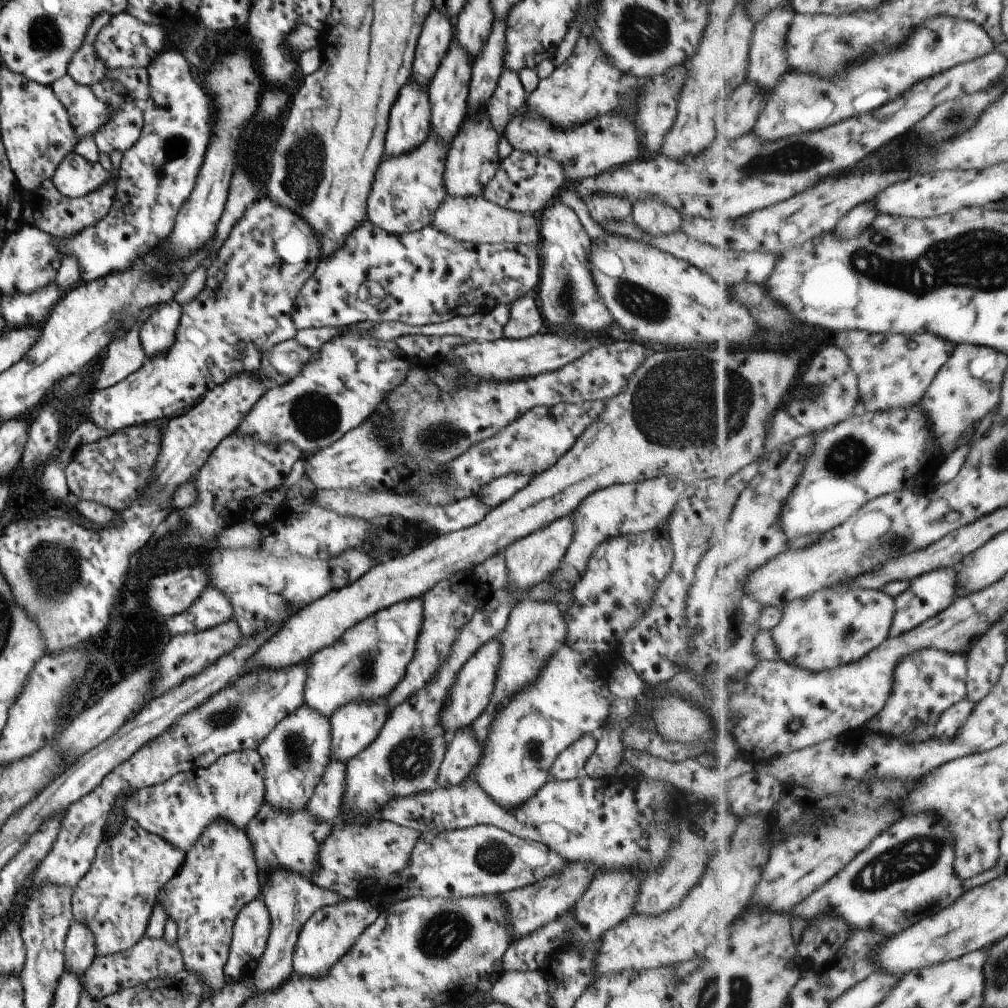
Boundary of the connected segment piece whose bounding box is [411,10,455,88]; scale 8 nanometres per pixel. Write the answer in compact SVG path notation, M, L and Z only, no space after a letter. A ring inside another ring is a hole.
M440 10L430 12L422 34L418 38L418 48L413 64L413 73L411 78L418 82L420 88L427 88L448 54L450 40L453 40L454 23L448 20L448 16L440 14Z

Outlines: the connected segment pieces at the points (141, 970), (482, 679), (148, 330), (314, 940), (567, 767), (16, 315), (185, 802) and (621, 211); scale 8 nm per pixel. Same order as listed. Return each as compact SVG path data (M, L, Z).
M144 935L132 948L120 953L96 957L88 970L81 977L82 989L99 1001L121 989L137 986L140 983L149 983L162 976L177 975L184 969L184 956L178 944L168 944L164 938L150 938Z
M498 637L481 646L476 654L462 666L454 686L450 688L448 702L444 702L444 712L440 716L440 724L448 737L452 736L456 730L472 724L488 708L490 698L494 694L498 666L500 666L500 640Z
M176 302L160 304L140 330L140 344L148 359L172 348L180 322L180 306Z
M365 897L342 900L338 904L330 904L330 906L316 910L306 920L300 931L293 954L294 972L298 976L306 976L306 978L320 978L320 976L328 974L328 970L333 968L344 954L348 954L352 950L358 936L361 936L379 914L380 912Z
M597 735L582 736L569 746L554 760L550 768L550 778L555 780L570 780L581 776L588 759L597 747Z
M56 281L32 294L1 295L2 316L7 328L26 328L43 324L54 305L62 298Z
M257 749L230 752L206 768L181 772L162 784L136 791L123 803L124 818L134 819L144 830L164 838L186 854L218 818L246 830L265 802L265 770Z
M592 194L586 198L586 206L590 216L598 223L620 222L632 215L633 205L626 196L612 194Z

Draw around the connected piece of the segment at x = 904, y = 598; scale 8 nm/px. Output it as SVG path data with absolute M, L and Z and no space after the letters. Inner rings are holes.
M952 566L952 568L934 570L930 574L924 574L916 580L911 580L909 589L895 598L897 613L890 632L890 638L900 638L900 636L920 628L922 624L926 624L927 620L932 620L938 614L942 614L944 610L948 610L956 601L958 575L959 570Z

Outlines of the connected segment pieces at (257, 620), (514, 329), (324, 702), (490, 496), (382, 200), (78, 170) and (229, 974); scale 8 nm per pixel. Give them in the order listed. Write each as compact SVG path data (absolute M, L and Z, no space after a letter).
M224 548L210 554L210 568L208 560L198 561L198 565L208 570L206 586L218 588L232 604L241 638L250 638L278 622L287 621L292 610L297 613L314 600L328 595L334 588L329 561L303 555L278 558L258 548Z
M536 291L528 292L514 300L510 309L510 320L504 326L504 337L518 339L530 337L542 328L543 315L536 304Z
M420 600L398 602L368 616L349 628L330 646L309 658L308 676L304 686L304 703L322 716L331 718L342 704L380 700L388 696L402 680L415 653L424 620Z
M510 472L510 474L500 476L493 482L490 482L490 484L479 488L477 496L482 503L492 508L512 498L512 496L519 490L522 490L532 478L533 476L524 476L524 474Z
M434 132L412 152L392 156L384 160L376 172L374 188L368 198L370 222L384 228L386 233L404 234L416 232L432 224L434 212L444 202L447 190L444 186L444 169L450 144L438 140Z
M70 153L56 168L53 185L68 198L78 198L96 192L100 186L112 180L108 172L99 162L91 162L77 153Z
M261 896L254 898L252 902L241 908L233 926L229 956L223 970L225 984L236 984L238 980L244 982L244 980L252 978L252 974L254 974L254 970L256 970L256 966L258 966L260 958L264 956L264 950L268 946L270 930L272 930L270 914L268 914L268 908L266 908Z

